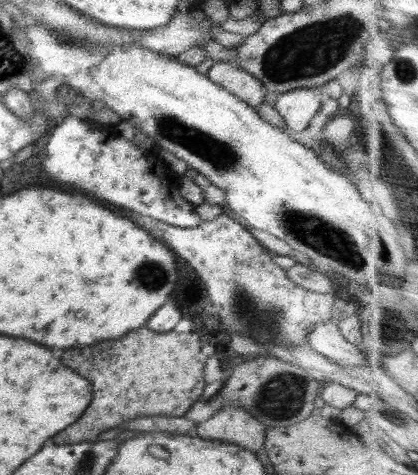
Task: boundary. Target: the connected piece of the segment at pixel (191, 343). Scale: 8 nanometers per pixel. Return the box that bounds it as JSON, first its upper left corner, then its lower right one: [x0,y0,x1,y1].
[55,328,207,444]

